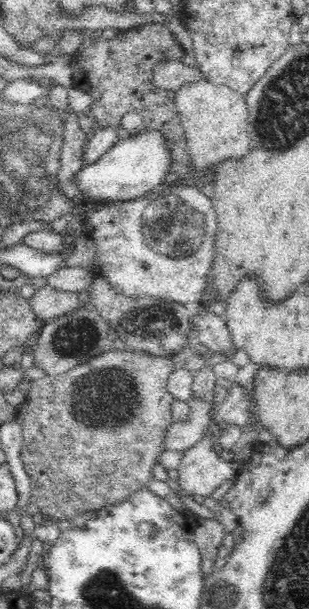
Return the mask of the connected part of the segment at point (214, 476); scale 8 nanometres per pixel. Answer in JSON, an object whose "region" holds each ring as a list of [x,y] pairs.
{"region":[[[207,433],[191,449],[184,450],[184,456],[178,465],[178,484],[186,495],[211,497],[225,481],[236,479],[239,464],[228,462],[213,450],[213,441],[217,433]]]}

